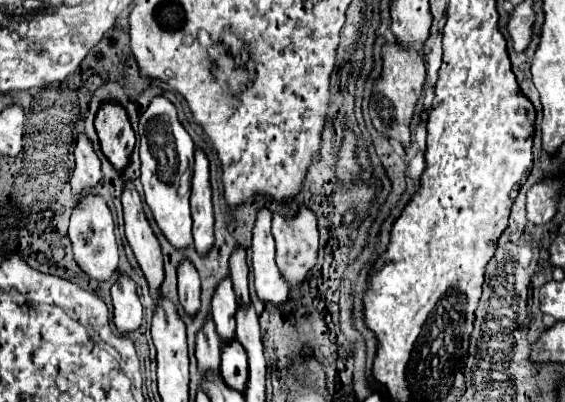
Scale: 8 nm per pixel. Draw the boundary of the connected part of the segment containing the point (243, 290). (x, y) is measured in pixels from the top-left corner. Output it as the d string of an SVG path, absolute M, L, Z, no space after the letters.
M236 247L230 255L230 279L234 283L236 299L238 303L250 303L248 297L248 263L246 263L246 251L242 247Z

